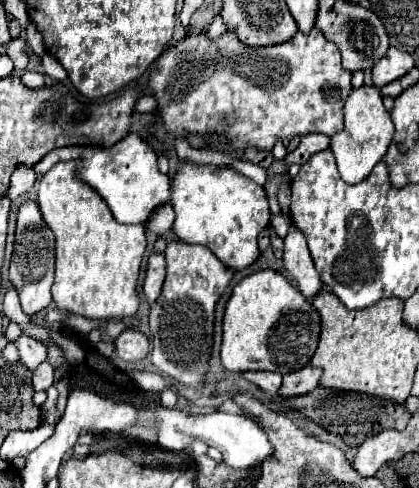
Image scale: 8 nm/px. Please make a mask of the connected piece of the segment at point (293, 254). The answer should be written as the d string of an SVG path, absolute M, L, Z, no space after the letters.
M295 226L289 228L289 234L285 238L283 264L285 264L285 270L289 272L289 276L297 282L297 286L305 298L313 298L315 294L321 292L323 282L319 278L319 272L315 270L305 236Z

